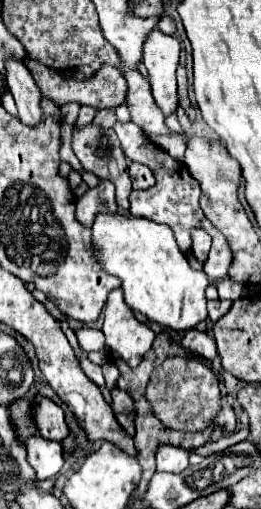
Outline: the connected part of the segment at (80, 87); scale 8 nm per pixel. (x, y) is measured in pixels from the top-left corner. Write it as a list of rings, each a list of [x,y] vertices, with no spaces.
[[[30,56],[24,58],[24,64],[30,70],[30,74],[34,76],[40,92],[46,98],[54,100],[54,104],[58,104],[58,106],[62,106],[66,102],[78,102],[78,104],[86,104],[86,106],[92,106],[92,108],[104,108],[104,106],[106,108],[116,108],[116,106],[120,106],[124,102],[124,96],[126,96],[126,80],[120,76],[120,70],[116,70],[114,66],[104,64],[92,78],[86,78],[86,80],[62,80],[56,70],[38,64]]]

